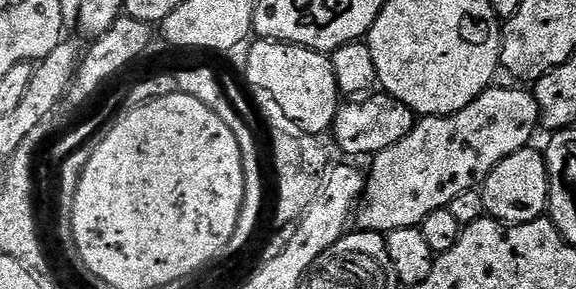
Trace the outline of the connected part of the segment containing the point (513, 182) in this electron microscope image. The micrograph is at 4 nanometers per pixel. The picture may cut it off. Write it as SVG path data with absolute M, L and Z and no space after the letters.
M528 145L505 157L505 161L497 164L481 184L483 210L490 218L510 225L528 223L548 214L547 198L551 192L551 182L547 176L547 157L542 150L534 151L533 148Z

